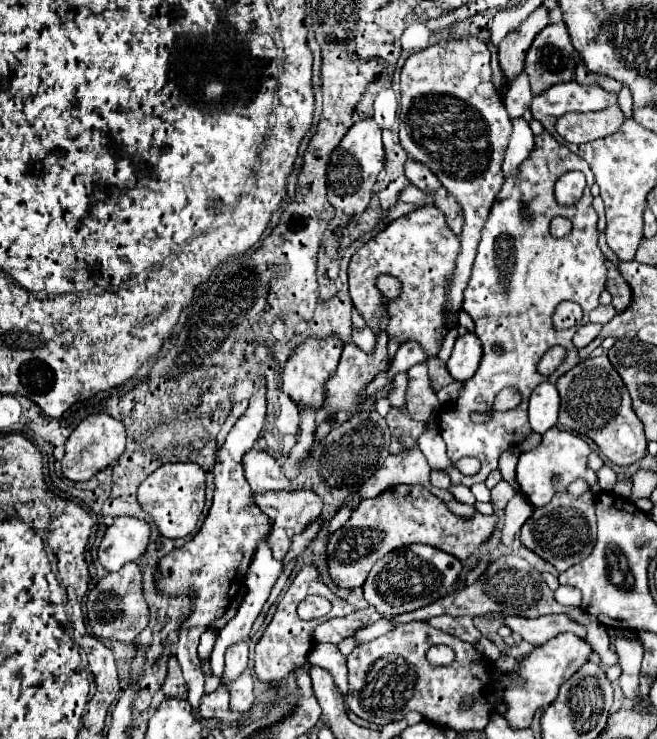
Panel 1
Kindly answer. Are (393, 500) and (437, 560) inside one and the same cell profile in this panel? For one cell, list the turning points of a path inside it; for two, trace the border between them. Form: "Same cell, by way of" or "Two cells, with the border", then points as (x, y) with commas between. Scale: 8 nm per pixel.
Two cells, with the border (385, 556), (393, 551), (394, 548), (411, 543), (424, 543), (437, 547), (437, 549), (453, 555), (453, 557), (460, 559), (462, 562)

